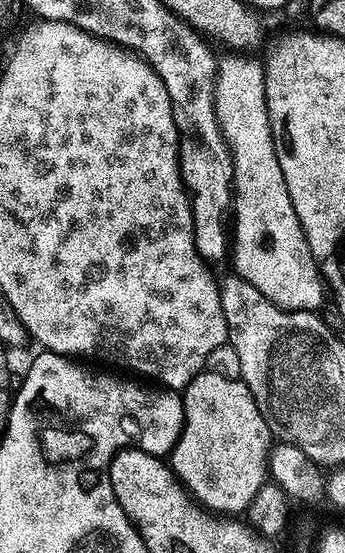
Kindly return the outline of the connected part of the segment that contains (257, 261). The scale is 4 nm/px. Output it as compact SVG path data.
M242 55L224 56L228 57L219 58L216 71L216 118L232 152L234 167L234 252L230 261L236 264L235 276L258 287L280 309L319 310L326 301L326 282L320 276L310 243L306 243L302 223L294 215L282 167L278 167L266 107L263 64Z

